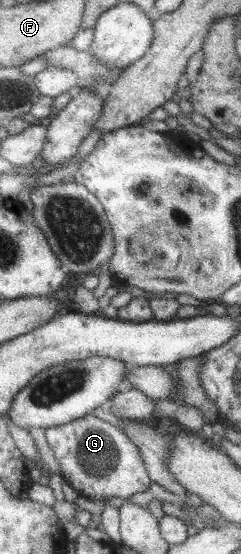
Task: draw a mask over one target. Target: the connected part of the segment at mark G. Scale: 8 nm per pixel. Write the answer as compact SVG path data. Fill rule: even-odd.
M86 415L59 427L46 428L43 434L58 463L59 476L87 499L102 501L114 496L127 500L150 486L138 447L108 422Z

